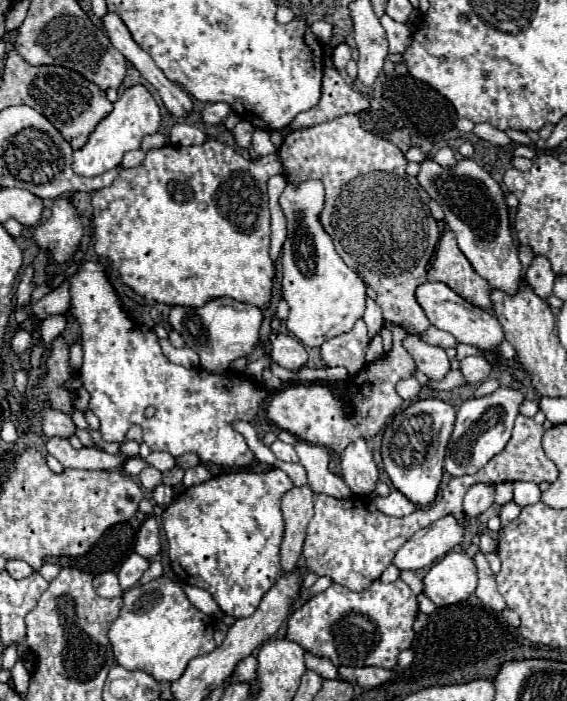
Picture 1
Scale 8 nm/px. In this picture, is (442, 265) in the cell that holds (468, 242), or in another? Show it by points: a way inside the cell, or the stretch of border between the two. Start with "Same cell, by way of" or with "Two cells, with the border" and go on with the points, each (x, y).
Two cells, with the border (449, 229), (455, 233), (461, 252), (473, 265), (475, 272), (485, 278), (492, 289)

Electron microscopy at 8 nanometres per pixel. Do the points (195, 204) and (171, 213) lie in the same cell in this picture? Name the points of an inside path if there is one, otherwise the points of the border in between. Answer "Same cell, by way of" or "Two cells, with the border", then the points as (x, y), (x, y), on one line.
Same cell, by way of (181, 211)

